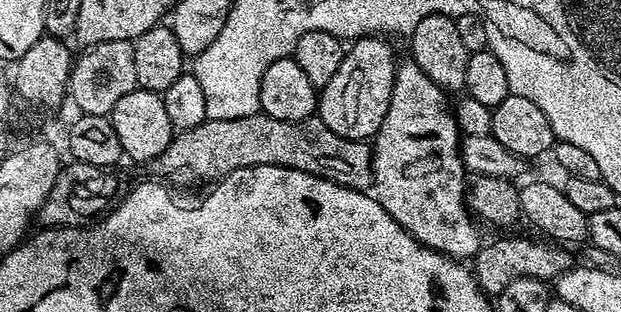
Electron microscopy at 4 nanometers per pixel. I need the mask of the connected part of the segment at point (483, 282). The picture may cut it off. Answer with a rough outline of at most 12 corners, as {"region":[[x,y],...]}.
{"region":[[496,238],[474,259],[476,283],[499,296],[513,278],[548,284],[573,267],[551,240]]}

